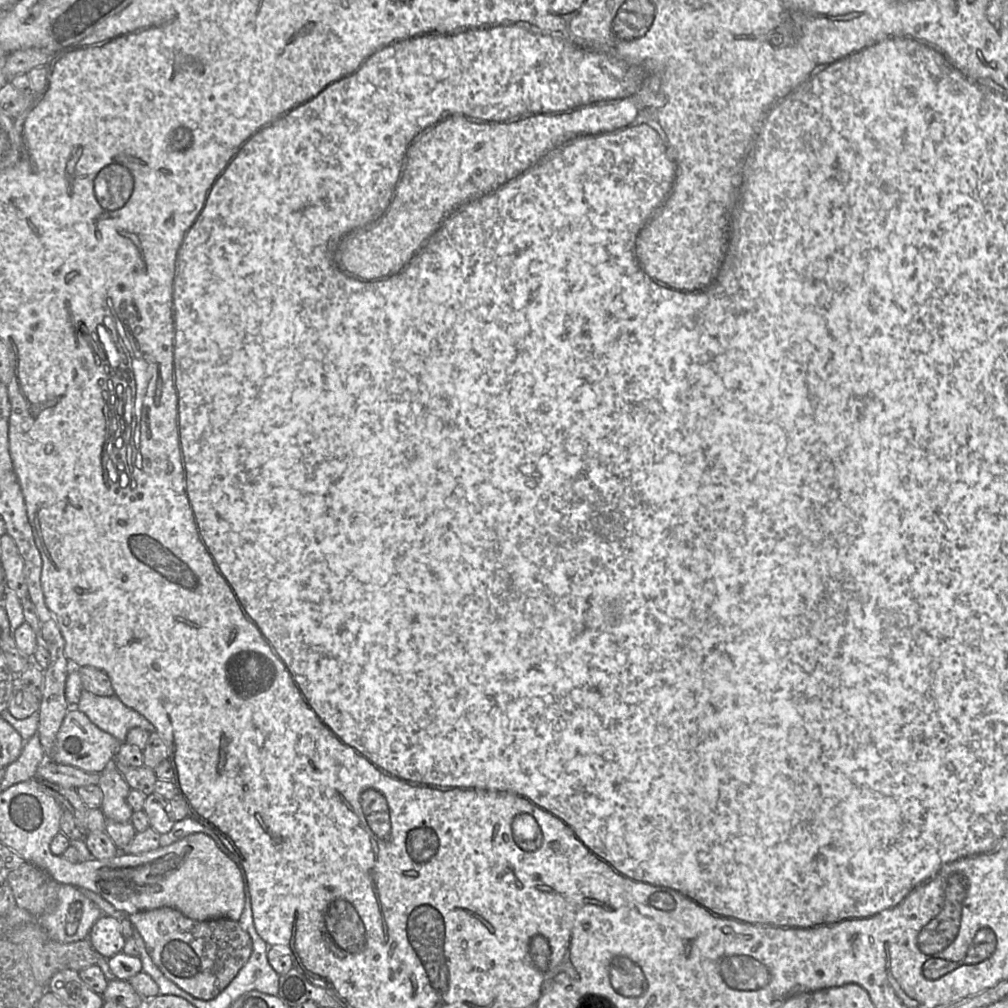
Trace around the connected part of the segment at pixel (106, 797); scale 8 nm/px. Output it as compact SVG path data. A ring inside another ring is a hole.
M116 761L110 763L100 774L99 787L103 793L100 806L107 820L128 822L133 810L127 802L130 786L125 780Z

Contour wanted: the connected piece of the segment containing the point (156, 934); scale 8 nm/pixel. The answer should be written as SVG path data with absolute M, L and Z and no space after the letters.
M171 907L139 911L128 918L143 938L148 954L162 974L180 989L201 1000L216 998L237 976L252 953L252 939L238 921L227 918L198 921Z

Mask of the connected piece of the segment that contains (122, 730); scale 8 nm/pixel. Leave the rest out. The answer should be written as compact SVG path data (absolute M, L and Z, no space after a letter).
M83 689L76 708L121 743L131 728L140 727L150 733L155 730L147 718L125 705L115 694L99 696Z

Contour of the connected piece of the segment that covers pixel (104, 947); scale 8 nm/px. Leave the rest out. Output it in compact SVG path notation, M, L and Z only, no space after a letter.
M105 914L94 923L87 940L96 952L107 959L121 953L126 942L120 921Z

